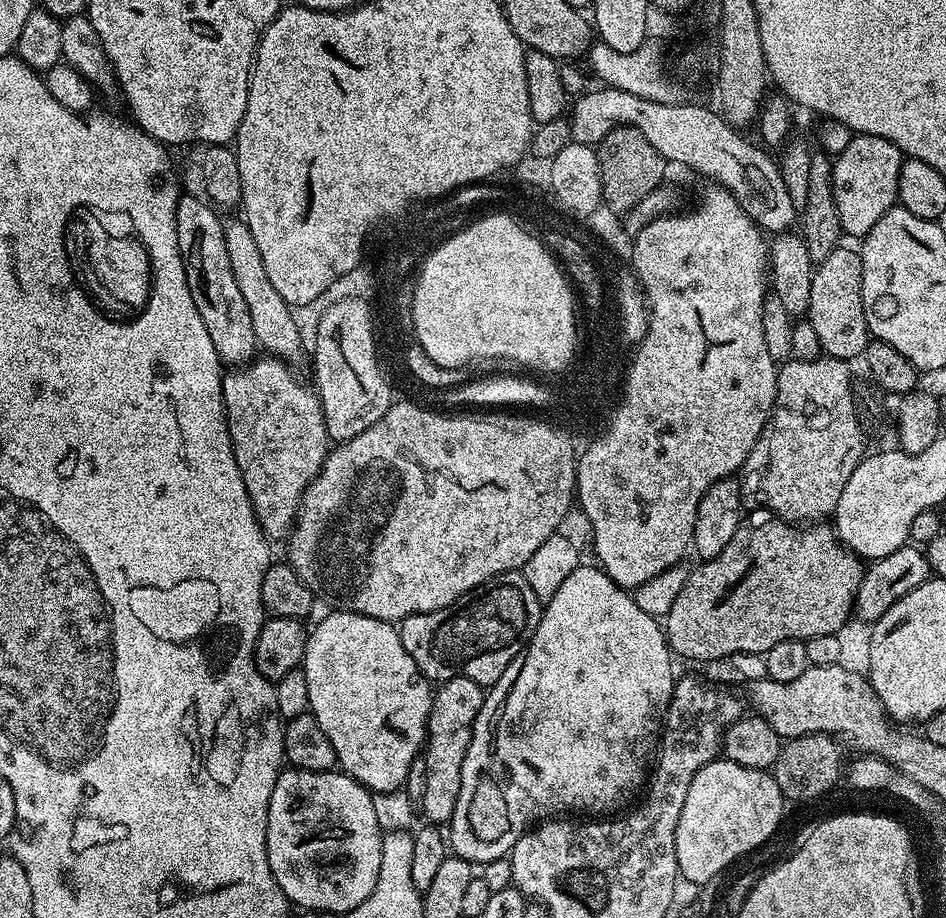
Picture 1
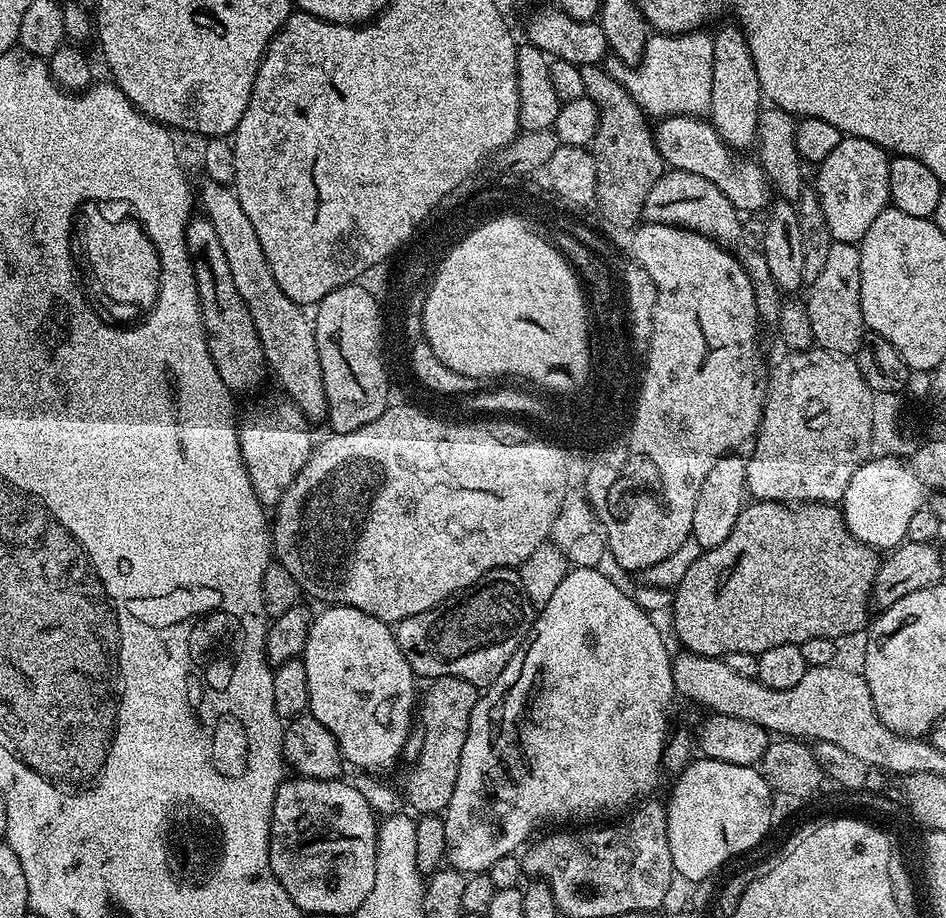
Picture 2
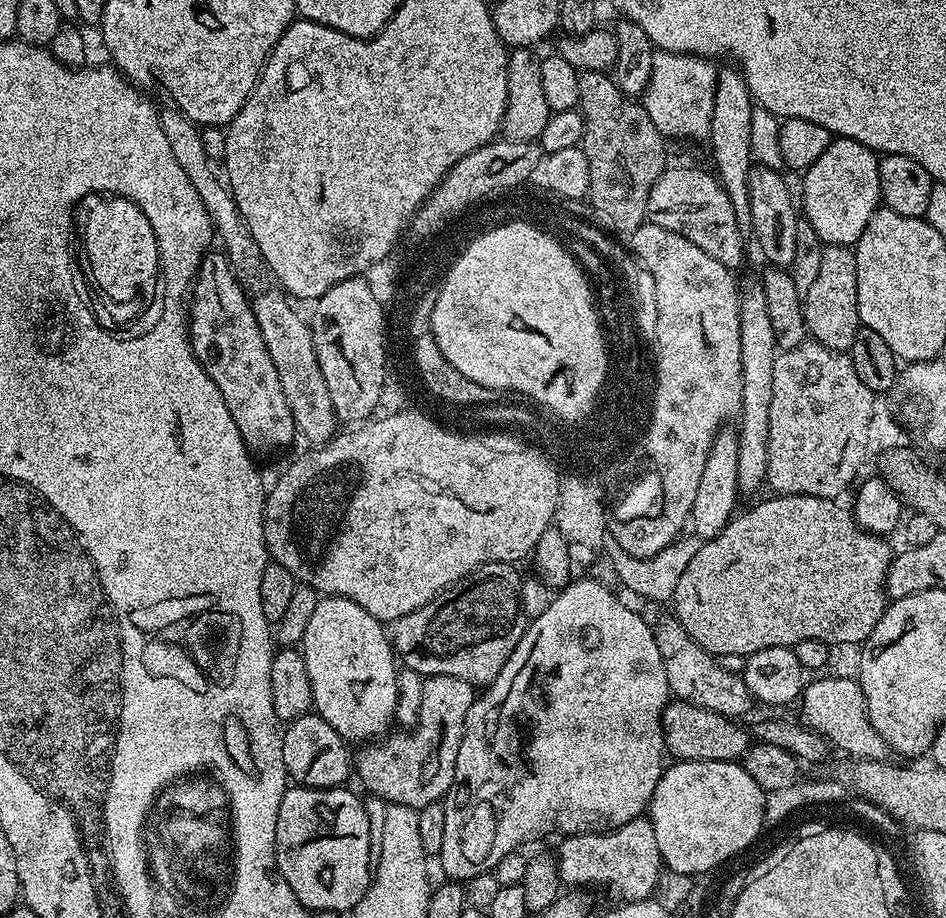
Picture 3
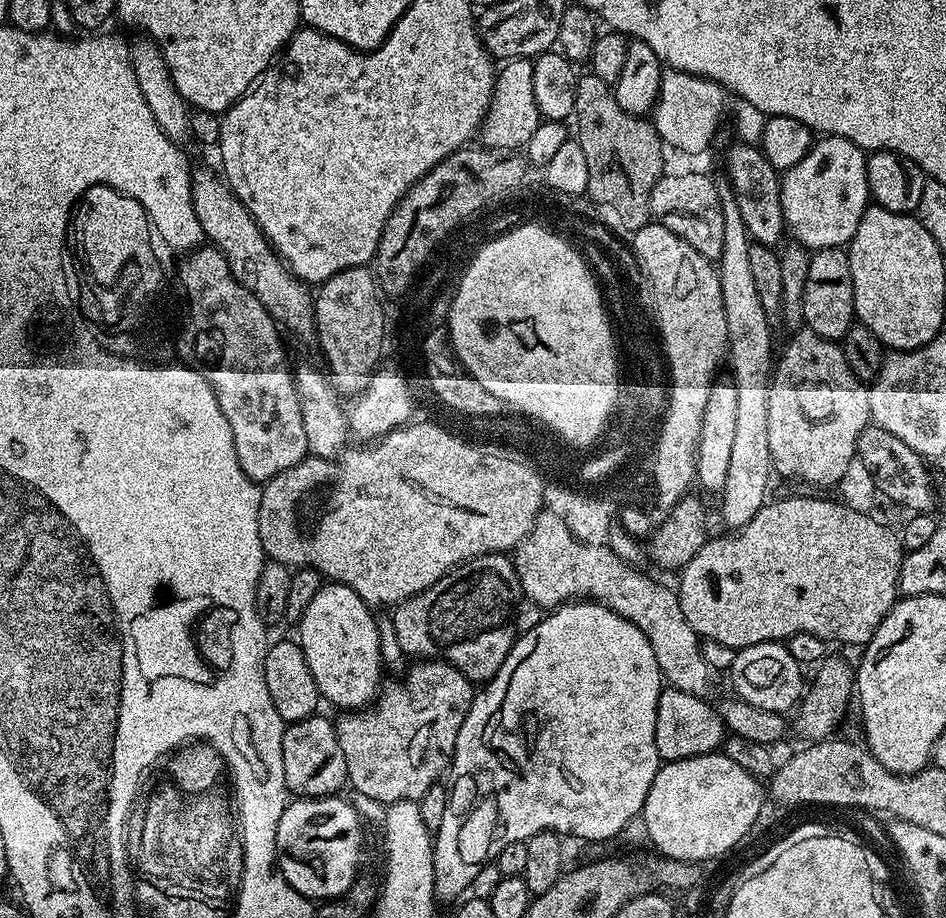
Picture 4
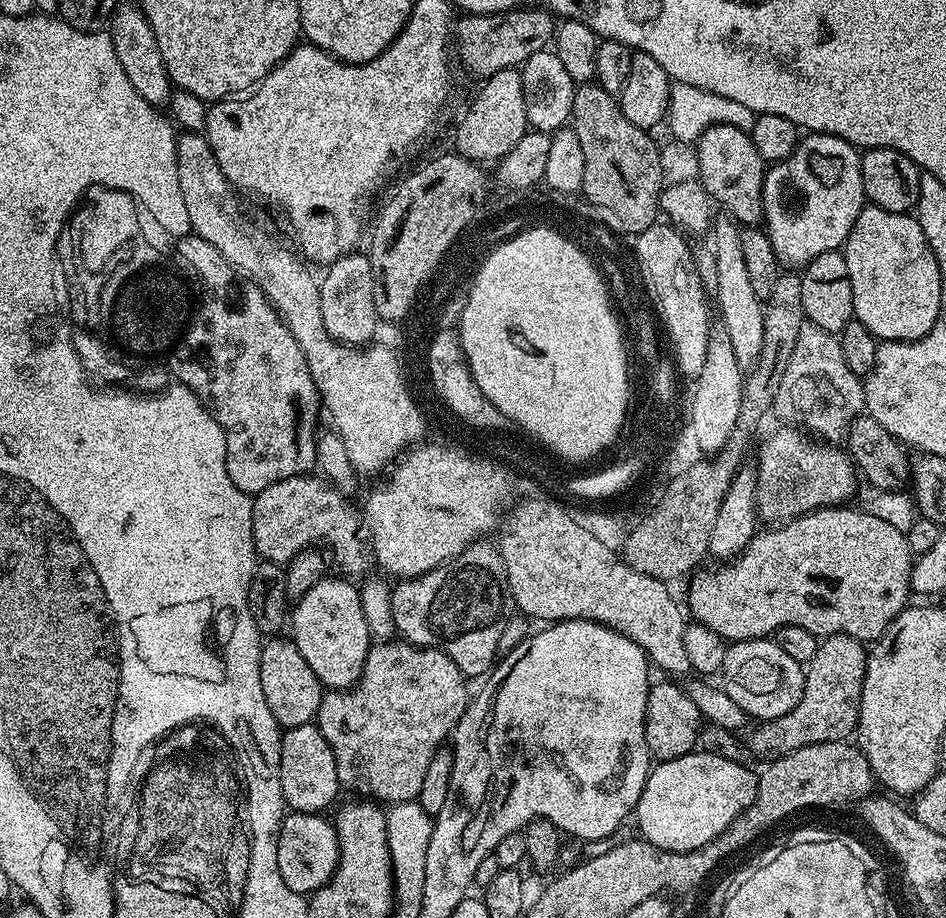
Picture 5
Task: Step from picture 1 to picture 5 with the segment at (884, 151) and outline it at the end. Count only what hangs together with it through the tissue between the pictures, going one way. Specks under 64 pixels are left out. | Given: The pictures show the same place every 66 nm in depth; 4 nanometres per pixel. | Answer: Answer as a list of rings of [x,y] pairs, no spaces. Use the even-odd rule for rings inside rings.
[[[817,132],[805,135],[788,157],[775,161],[765,171],[762,224],[781,265],[803,266],[808,261],[818,258],[818,254],[837,251],[847,240],[858,214],[866,206],[860,157],[861,153],[850,142]]]

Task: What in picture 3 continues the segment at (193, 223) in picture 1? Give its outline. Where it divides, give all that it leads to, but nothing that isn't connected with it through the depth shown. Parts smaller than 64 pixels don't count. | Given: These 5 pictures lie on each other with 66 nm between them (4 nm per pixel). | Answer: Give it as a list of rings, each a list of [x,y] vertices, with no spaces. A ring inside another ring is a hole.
[[[220,250],[209,251],[200,264],[200,273],[196,275],[194,285],[194,295],[190,300],[192,349],[195,350],[200,365],[208,371],[214,386],[222,390],[222,398],[226,398],[230,418],[234,418],[234,426],[238,426],[248,451],[253,454],[276,452],[279,448],[290,447],[292,439],[297,439],[298,431],[295,420],[291,416],[291,410],[287,406],[286,396],[282,392],[282,386],[279,385],[278,371],[274,368],[270,351],[266,348],[262,332],[252,313],[249,293],[244,293],[240,287],[242,287],[241,281],[229,264],[227,255]]]

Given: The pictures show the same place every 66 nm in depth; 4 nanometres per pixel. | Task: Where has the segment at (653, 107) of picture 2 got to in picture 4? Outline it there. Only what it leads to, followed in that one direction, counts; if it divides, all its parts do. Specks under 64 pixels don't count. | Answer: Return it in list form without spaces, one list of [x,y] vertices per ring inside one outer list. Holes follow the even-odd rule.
[[[665,69],[661,73],[659,98],[652,111],[652,121],[661,140],[688,154],[702,153],[713,140],[726,108],[727,91],[715,80],[686,71]]]

